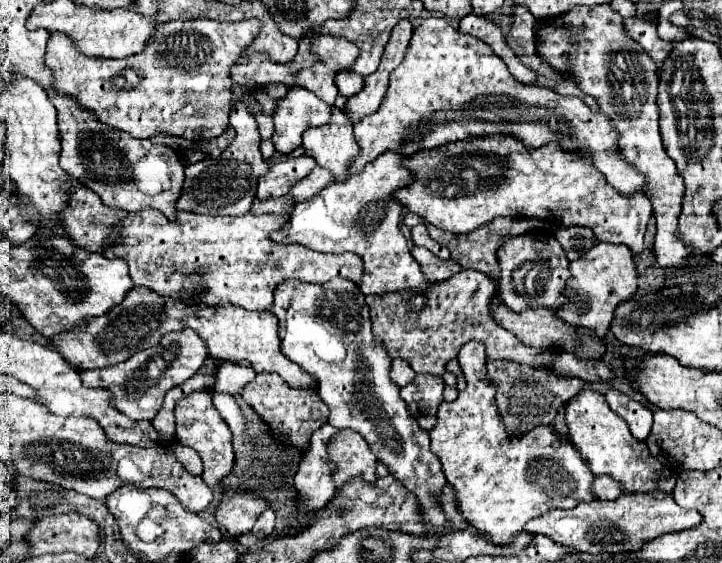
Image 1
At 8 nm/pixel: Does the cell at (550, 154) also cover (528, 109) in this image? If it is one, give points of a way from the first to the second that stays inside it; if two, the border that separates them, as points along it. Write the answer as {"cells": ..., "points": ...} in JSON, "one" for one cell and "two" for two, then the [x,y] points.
{"cells":"two","points":[[496,134],[516,137],[524,145],[535,148],[544,147],[544,145],[549,144],[558,144],[564,151],[577,153],[590,159]]}

